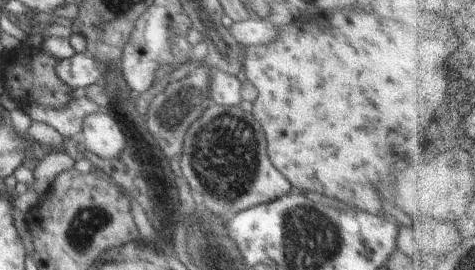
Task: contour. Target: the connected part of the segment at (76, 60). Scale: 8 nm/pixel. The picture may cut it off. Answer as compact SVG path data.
M76 53L69 59L60 59L55 67L57 77L73 88L83 88L93 83L101 83L104 76L102 67L92 57L84 53Z

